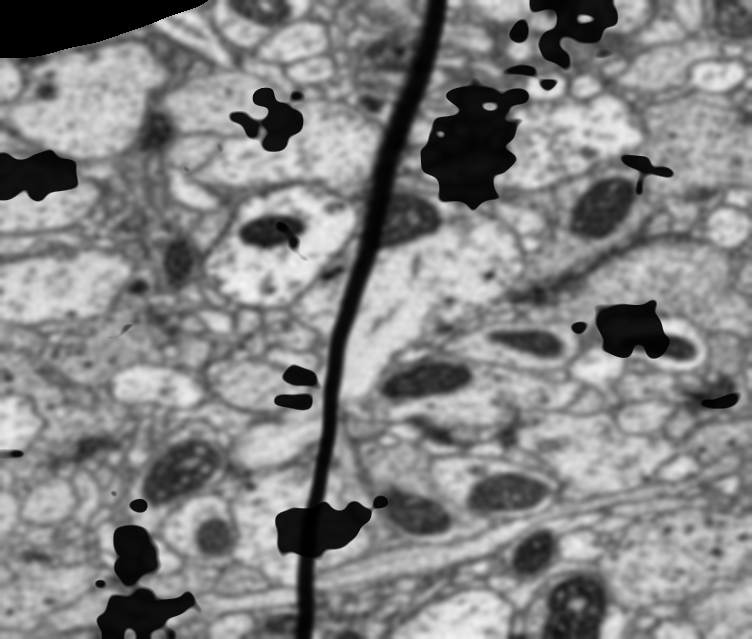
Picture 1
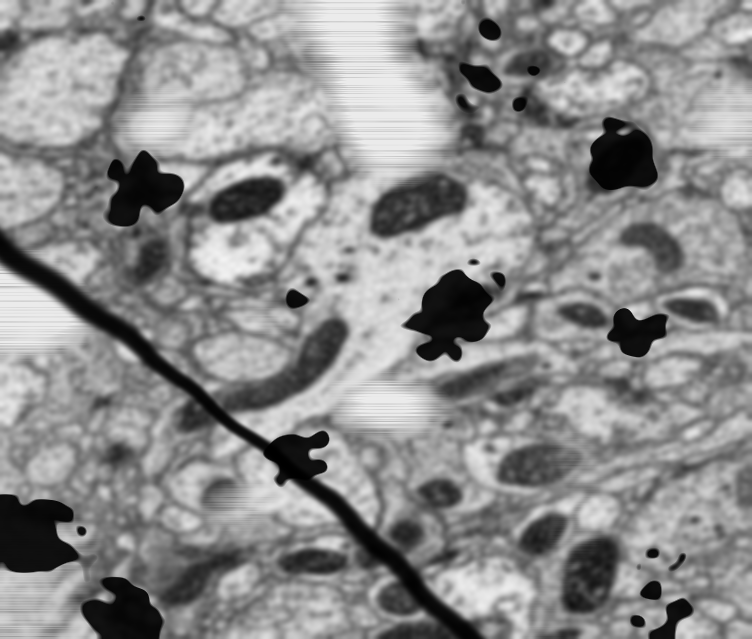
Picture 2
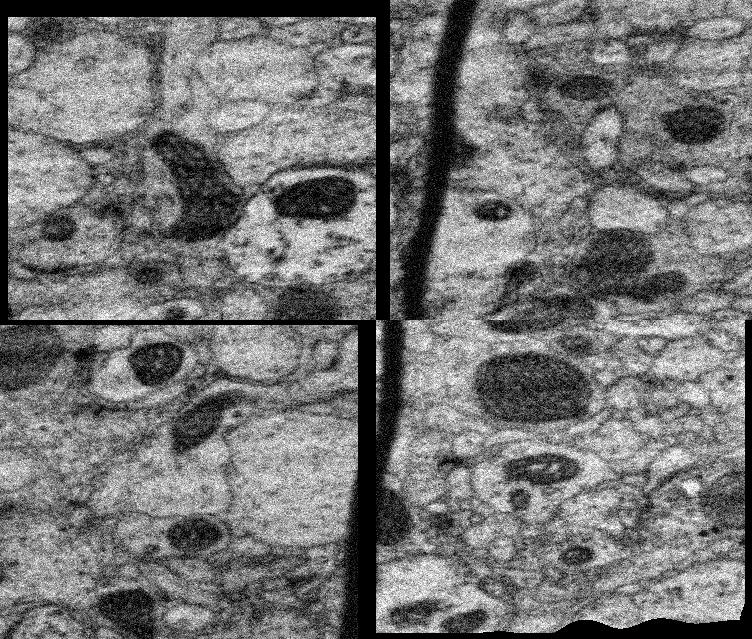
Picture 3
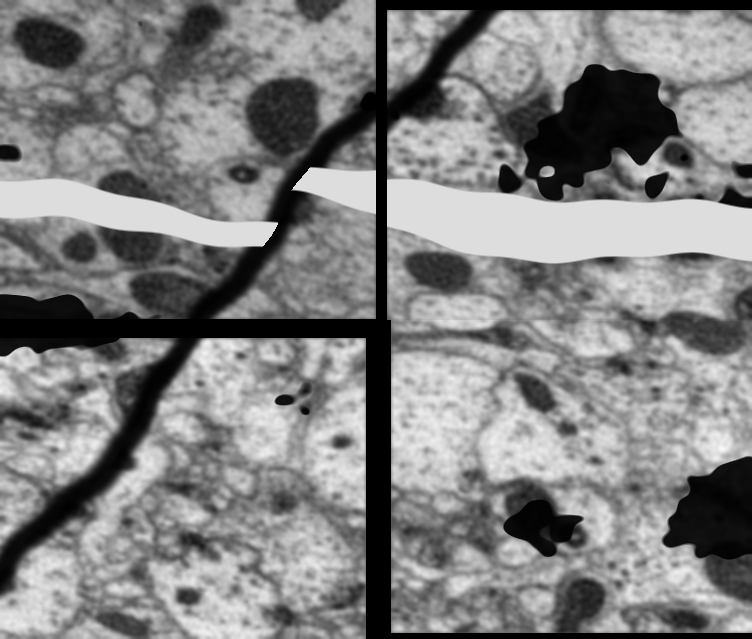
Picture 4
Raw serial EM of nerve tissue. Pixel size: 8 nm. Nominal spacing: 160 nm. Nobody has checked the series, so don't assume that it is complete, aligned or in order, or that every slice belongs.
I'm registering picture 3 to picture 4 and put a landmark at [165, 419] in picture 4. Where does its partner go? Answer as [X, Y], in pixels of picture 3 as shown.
[483, 446]

